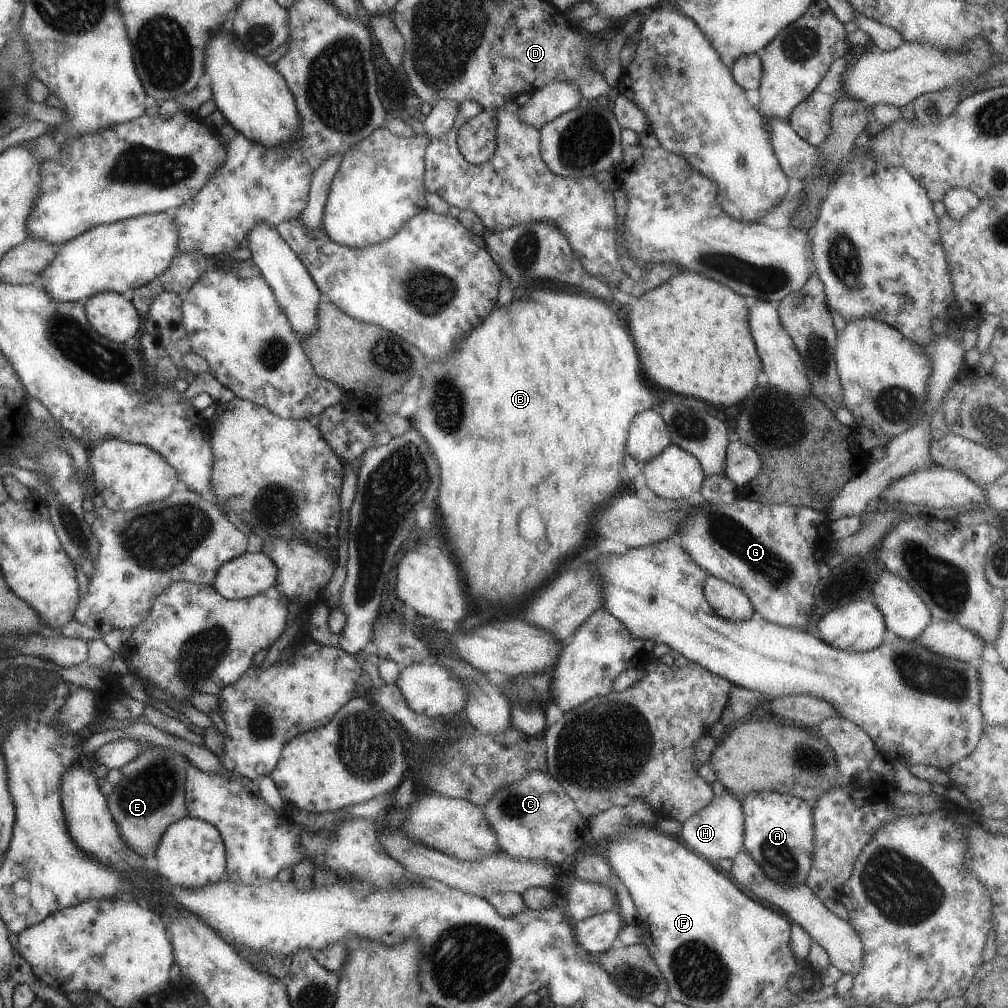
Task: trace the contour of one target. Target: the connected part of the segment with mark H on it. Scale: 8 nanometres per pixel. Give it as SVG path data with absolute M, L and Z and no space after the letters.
M724 792L715 795L703 808L694 812L680 824L679 838L695 854L700 854L713 864L717 859L732 859L742 850L742 810L738 798Z

